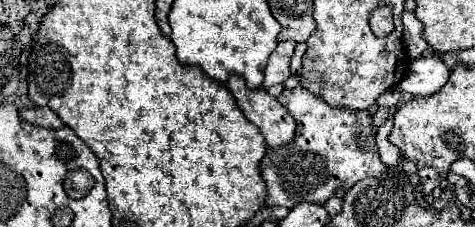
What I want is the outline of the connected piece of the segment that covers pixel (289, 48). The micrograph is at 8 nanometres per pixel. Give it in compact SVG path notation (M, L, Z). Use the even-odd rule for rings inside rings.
M285 40L285 42L277 44L277 48L273 50L273 54L269 56L269 62L265 66L263 88L271 88L275 84L281 84L283 80L287 80L291 76L289 62L291 62L293 50L295 50L295 42L293 40Z

